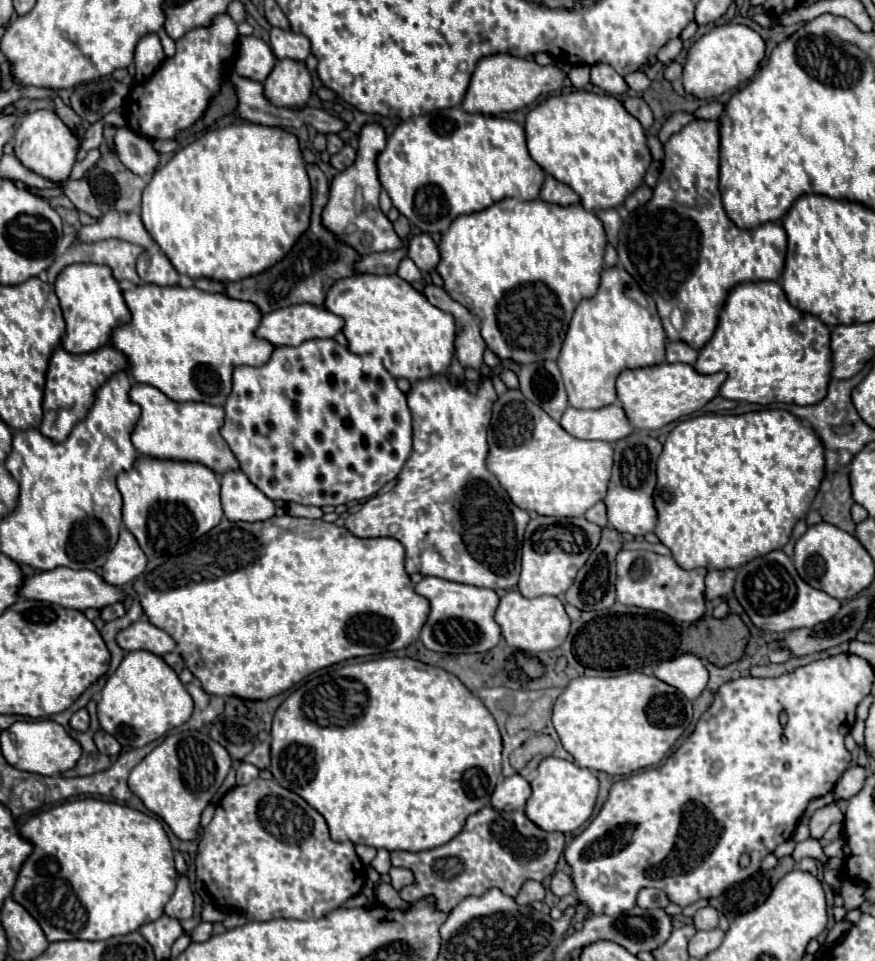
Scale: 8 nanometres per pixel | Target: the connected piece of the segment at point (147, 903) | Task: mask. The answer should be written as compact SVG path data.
M100 799L58 803L32 815L20 827L20 835L34 845L34 851L20 869L18 881L12 889L12 899L38 921L48 941L102 941L136 931L140 925L156 921L164 913L164 905L176 889L178 875L166 831L158 819L126 805Z

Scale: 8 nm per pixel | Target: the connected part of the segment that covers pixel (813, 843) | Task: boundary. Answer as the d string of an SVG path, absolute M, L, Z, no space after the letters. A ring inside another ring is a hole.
M812 837L806 839L806 841L802 841L802 843L796 843L792 857L794 857L796 863L800 859L804 859L804 857L814 857L816 861L824 861L826 859L826 855L822 853L822 845L816 839L812 839Z

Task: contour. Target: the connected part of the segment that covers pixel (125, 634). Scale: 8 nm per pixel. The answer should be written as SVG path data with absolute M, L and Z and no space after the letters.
M136 621L130 627L122 629L116 635L116 643L124 651L142 649L142 651L150 651L160 657L176 649L176 643L172 641L172 637L168 637L162 629L150 625L148 621Z

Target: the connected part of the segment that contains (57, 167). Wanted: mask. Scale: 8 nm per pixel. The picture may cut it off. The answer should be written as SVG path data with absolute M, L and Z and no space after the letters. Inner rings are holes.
M38 109L26 113L14 133L14 153L20 159L20 163L52 181L60 181L70 175L76 163L78 149L80 139L66 127L66 123L52 109Z

